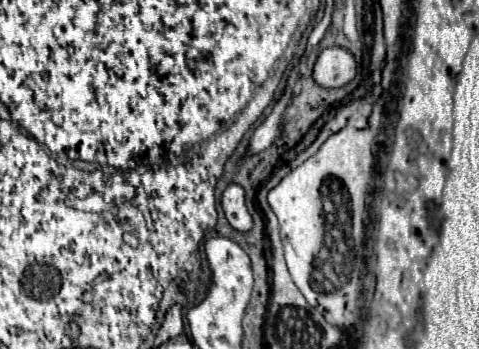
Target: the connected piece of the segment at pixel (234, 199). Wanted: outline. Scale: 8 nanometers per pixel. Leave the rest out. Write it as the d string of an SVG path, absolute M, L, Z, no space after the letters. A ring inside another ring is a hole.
M228 185L224 189L224 193L222 193L222 209L224 209L224 215L226 215L228 223L236 231L246 233L252 227L252 217L246 211L244 189L240 185Z

